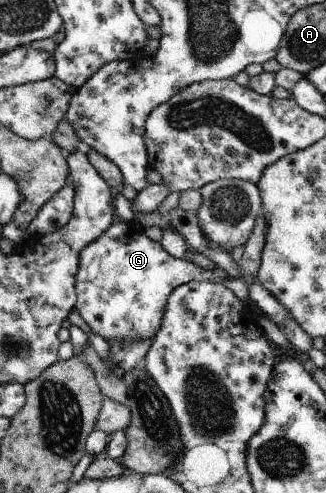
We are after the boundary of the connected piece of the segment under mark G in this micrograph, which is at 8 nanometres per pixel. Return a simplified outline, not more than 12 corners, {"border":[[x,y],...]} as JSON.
{"border":[[135,220],[83,250],[79,306],[106,342],[157,336],[171,292],[228,274]]}

